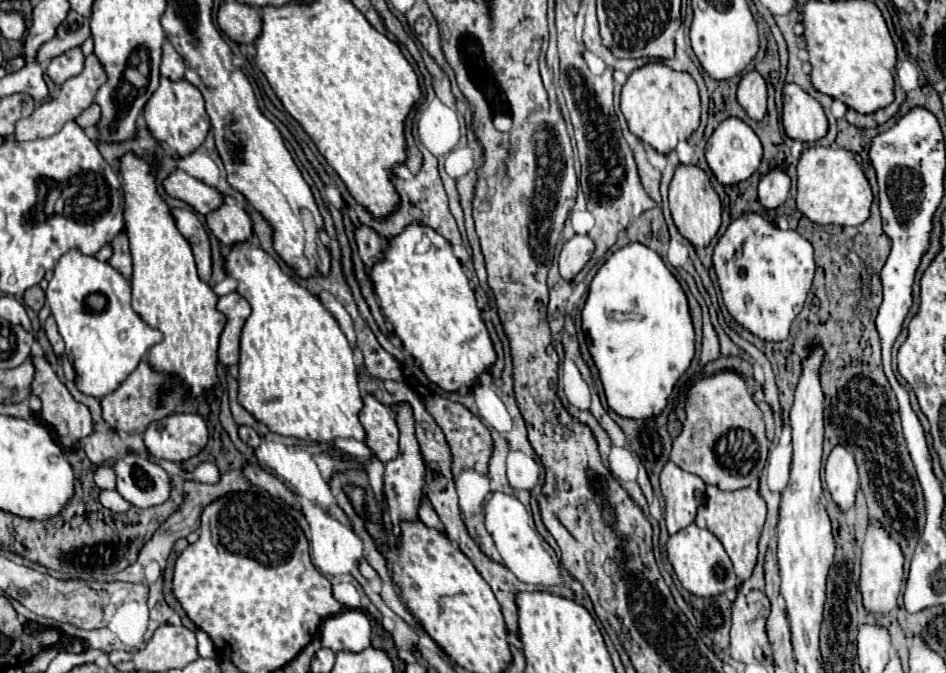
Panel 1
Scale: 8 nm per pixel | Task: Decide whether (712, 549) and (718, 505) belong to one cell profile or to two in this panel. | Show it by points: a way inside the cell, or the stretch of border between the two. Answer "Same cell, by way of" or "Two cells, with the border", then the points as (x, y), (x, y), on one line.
Two cells, with the border (694, 522), (699, 527), (711, 531), (721, 541), (721, 545), (723, 545), (727, 555), (729, 555), (733, 562), (735, 575), (740, 580)

